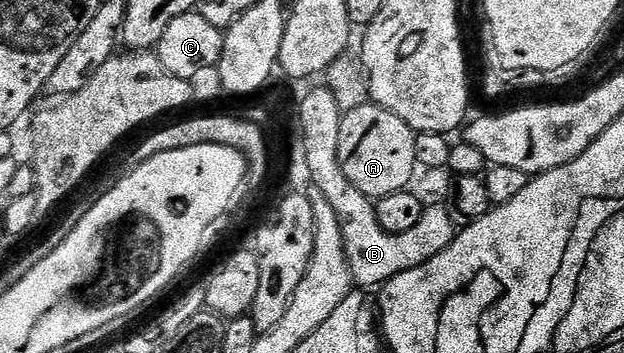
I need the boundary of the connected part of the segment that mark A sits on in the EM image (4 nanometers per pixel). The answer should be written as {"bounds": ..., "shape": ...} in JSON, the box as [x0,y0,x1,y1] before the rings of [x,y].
{"bounds":[339,103,417,199],"shape":[[[368,103],[343,114],[341,123],[341,143],[339,144],[339,162],[345,179],[357,187],[364,195],[378,199],[393,195],[412,183],[411,176],[417,173],[413,143],[415,130],[408,127],[393,111],[382,109],[380,105]]]}

